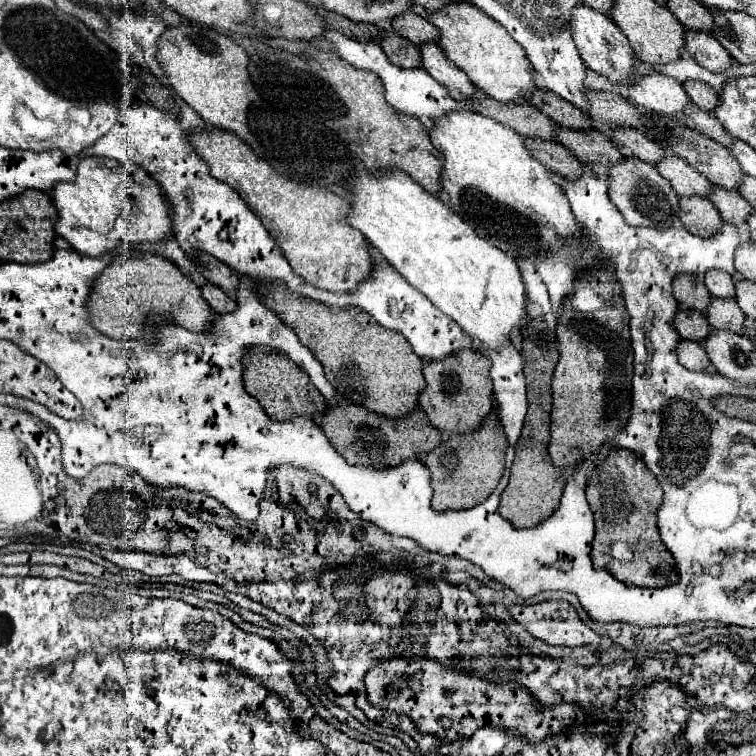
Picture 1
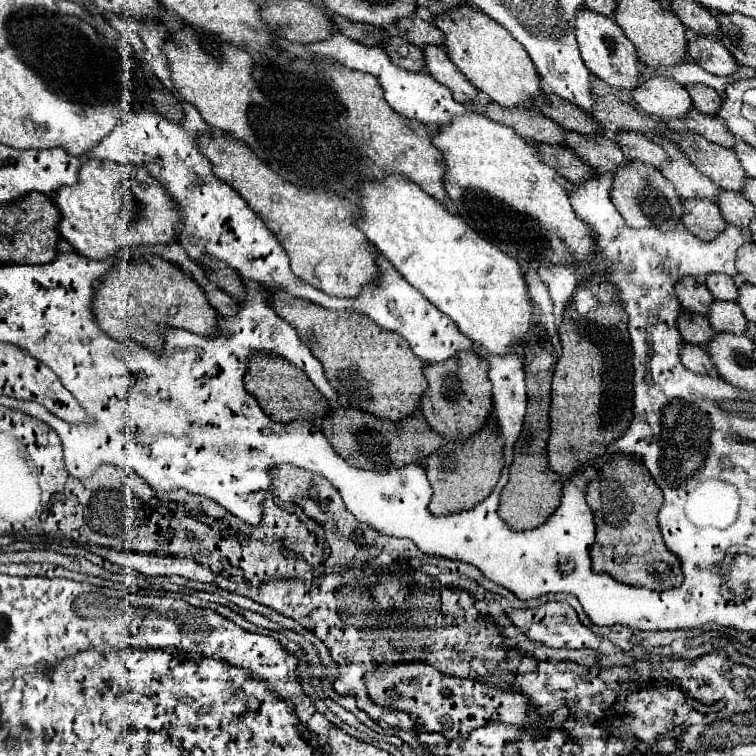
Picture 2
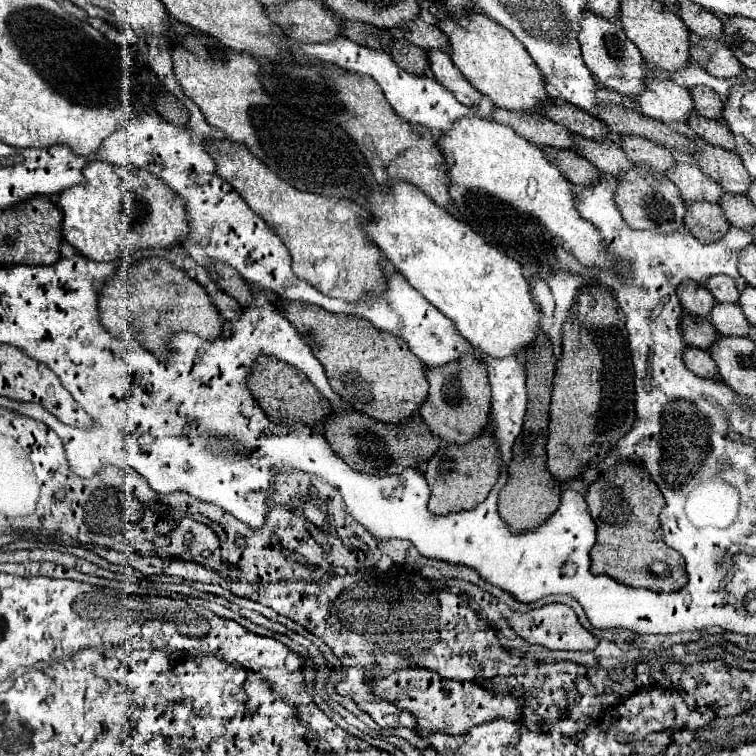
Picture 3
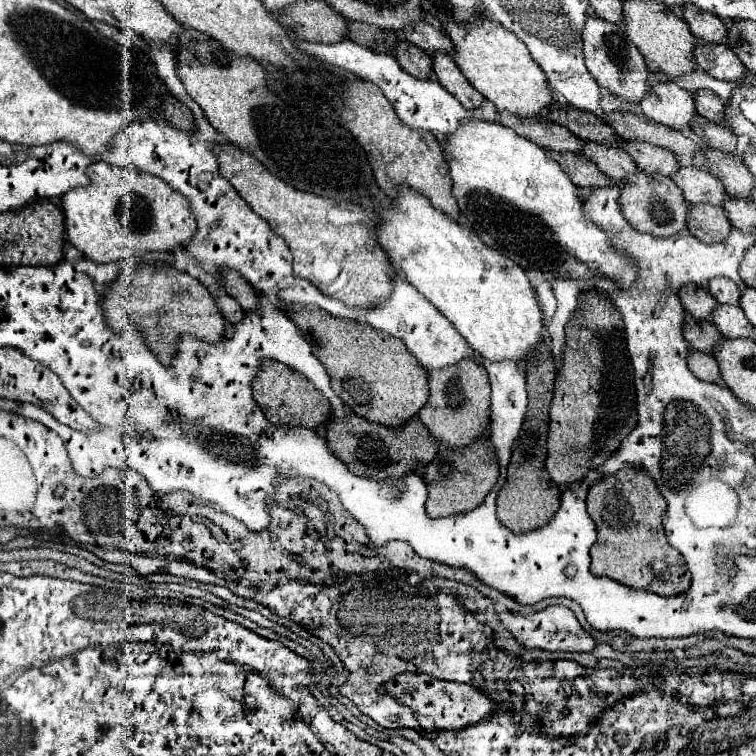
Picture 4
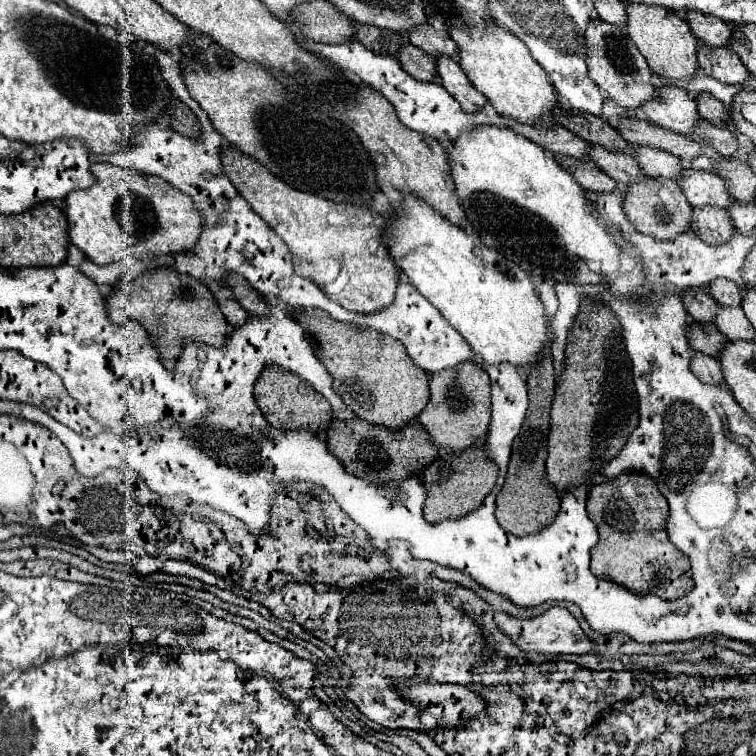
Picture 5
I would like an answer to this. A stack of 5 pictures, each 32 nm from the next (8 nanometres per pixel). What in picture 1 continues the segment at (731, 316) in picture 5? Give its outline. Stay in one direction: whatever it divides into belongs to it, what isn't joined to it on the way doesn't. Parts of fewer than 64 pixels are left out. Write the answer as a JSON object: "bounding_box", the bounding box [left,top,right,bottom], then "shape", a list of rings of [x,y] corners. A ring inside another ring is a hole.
{"bounding_box":[706,298,744,332],"shape":[[[712,298],[712,304],[708,304],[708,312],[706,312],[708,322],[712,324],[712,328],[722,328],[722,330],[730,330],[730,332],[742,332],[744,330],[744,312],[740,310],[740,306],[736,304],[736,300],[720,300],[720,298]]]}

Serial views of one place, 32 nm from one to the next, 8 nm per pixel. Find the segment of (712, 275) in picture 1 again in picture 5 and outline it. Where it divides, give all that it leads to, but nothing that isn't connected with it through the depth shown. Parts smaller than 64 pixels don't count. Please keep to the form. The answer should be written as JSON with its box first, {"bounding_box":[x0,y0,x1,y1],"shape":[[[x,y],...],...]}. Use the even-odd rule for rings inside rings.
{"bounding_box":[708,278,742,306],"shape":[[[716,278],[716,280],[712,280],[708,290],[710,290],[710,294],[716,298],[716,302],[720,306],[740,306],[740,302],[742,302],[740,288],[730,280]]]}

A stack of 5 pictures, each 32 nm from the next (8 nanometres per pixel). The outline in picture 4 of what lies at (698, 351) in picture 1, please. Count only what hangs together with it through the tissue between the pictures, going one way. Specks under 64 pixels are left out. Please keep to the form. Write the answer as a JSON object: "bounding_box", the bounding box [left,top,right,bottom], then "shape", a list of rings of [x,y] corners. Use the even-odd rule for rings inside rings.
{"bounding_box":[688,350,720,382],"shape":[[[692,350],[688,354],[688,368],[700,378],[700,380],[708,380],[708,382],[720,382],[720,370],[716,360],[710,354]]]}

